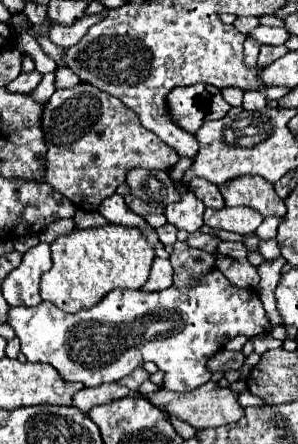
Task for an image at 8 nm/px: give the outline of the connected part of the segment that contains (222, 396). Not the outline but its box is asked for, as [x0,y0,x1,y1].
[137,382,243,428]

